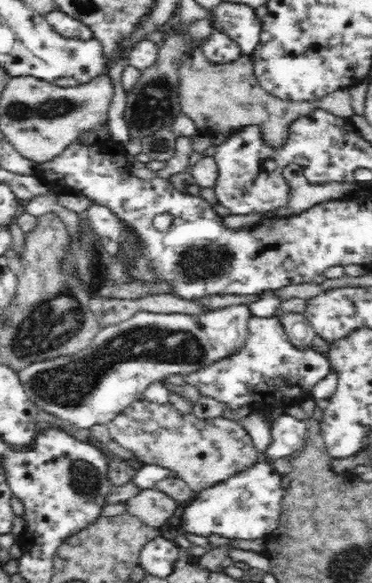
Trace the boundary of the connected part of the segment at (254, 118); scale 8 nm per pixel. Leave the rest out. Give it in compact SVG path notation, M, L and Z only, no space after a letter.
M192 45L189 46L186 57L181 63L179 84L181 109L185 111L187 117L195 121L201 132L209 130L228 135L242 126L255 123L261 127L261 135L266 146L272 150L279 150L287 144L289 123L314 108L348 119L354 115L348 89L335 90L327 97L314 102L283 102L268 96L253 79L253 63L249 55L241 55L225 65L213 65L202 55L198 45Z

